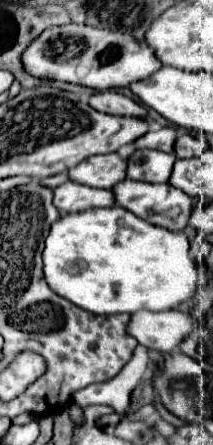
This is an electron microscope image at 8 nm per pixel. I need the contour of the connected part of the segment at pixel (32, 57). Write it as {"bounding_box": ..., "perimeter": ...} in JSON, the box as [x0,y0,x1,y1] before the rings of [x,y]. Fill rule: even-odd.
{"bounding_box":[21,23,161,91],"perimeter":[[[79,23],[53,25],[43,29],[23,51],[21,61],[25,71],[35,79],[45,79],[45,81],[59,79],[95,91],[127,87],[133,81],[149,77],[151,71],[157,71],[157,67],[161,67],[153,51],[149,51],[147,43],[137,41],[131,35],[119,31],[109,31]]]}

